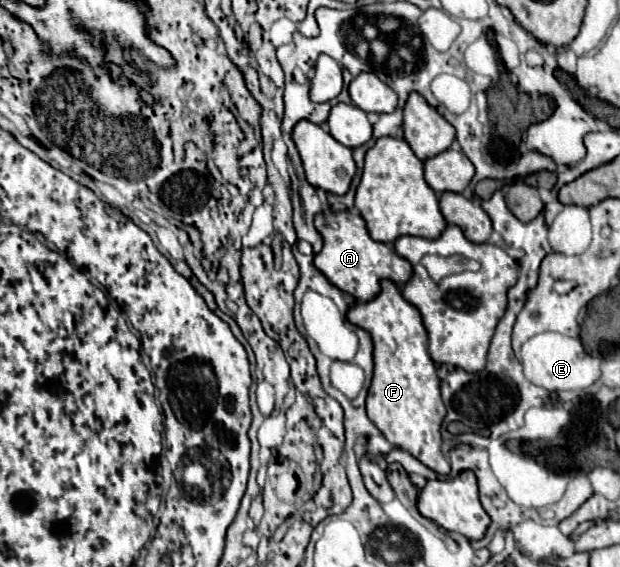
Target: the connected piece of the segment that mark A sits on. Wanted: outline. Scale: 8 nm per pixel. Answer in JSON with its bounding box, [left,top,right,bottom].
[315,212,411,300]

